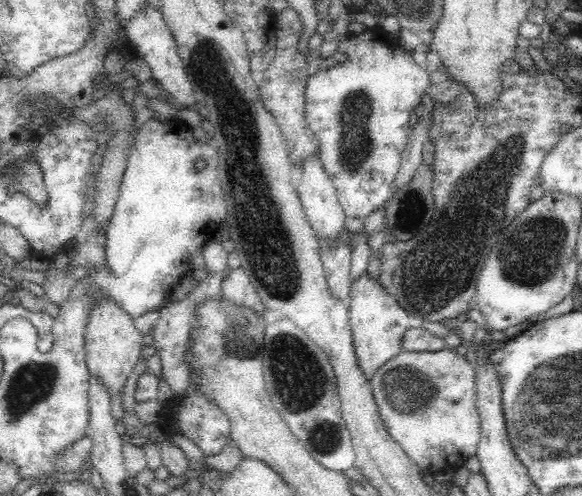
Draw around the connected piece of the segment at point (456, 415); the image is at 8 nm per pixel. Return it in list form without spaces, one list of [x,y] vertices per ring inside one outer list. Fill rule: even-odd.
[[[455,348],[441,349],[440,351],[413,351],[396,355],[390,359],[389,362],[384,363],[382,367],[376,371],[370,380],[370,389],[372,390],[374,399],[376,400],[376,406],[378,406],[378,414],[380,420],[383,421],[384,428],[388,431],[388,434],[394,439],[395,443],[398,443],[399,447],[408,455],[408,458],[412,463],[418,465],[420,473],[434,473],[445,472],[446,470],[452,470],[455,473],[458,469],[464,466],[464,463],[471,458],[471,456],[477,455],[477,447],[480,441],[481,424],[480,415],[476,407],[477,402],[477,387],[475,384],[476,375],[476,362],[468,362],[465,356],[462,356],[456,352]]]

